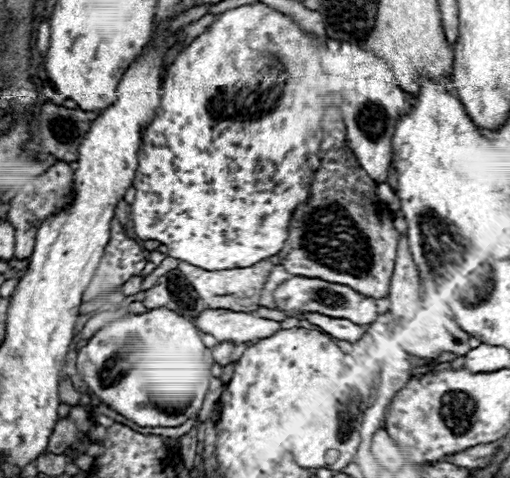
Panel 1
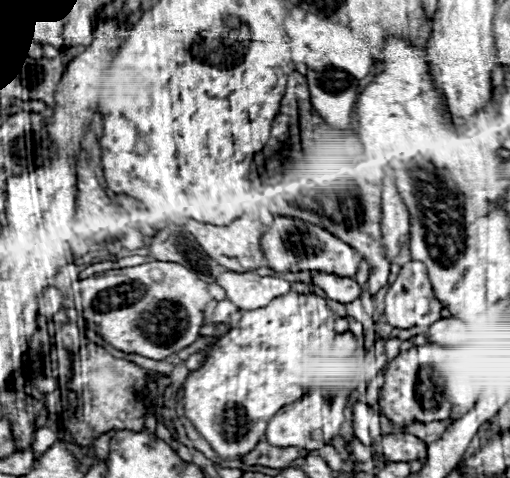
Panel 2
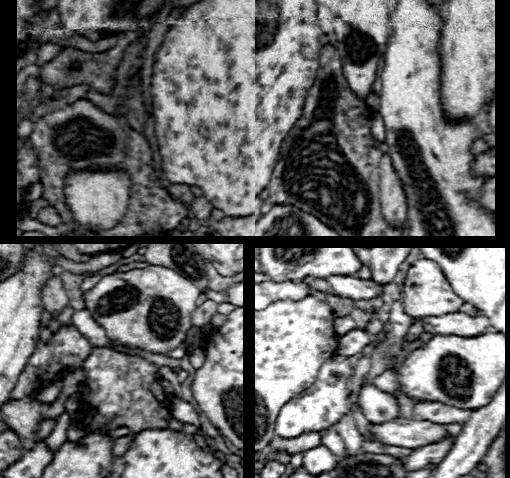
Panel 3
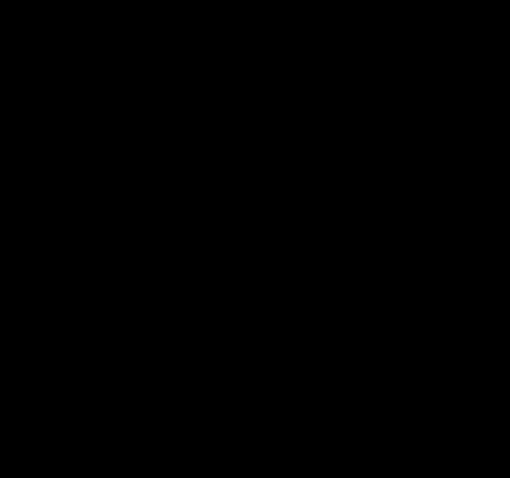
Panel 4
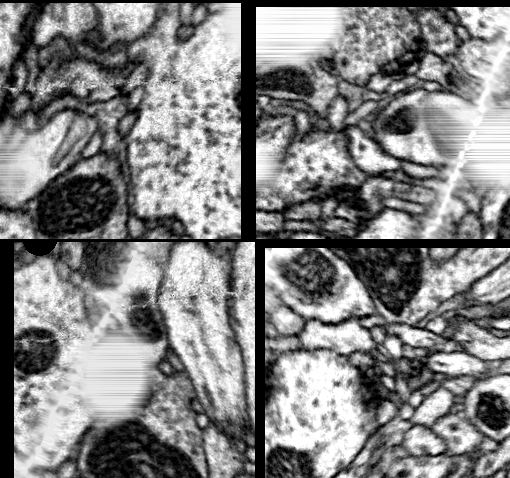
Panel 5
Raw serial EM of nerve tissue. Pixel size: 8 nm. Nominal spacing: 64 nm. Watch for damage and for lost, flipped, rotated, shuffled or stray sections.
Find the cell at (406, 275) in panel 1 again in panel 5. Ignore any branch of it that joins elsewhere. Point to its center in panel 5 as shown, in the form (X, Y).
(224, 455)

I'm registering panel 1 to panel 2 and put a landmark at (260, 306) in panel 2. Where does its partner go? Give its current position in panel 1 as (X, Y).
(256, 346)

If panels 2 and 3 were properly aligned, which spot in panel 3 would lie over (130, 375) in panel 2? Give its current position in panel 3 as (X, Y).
(139, 374)

